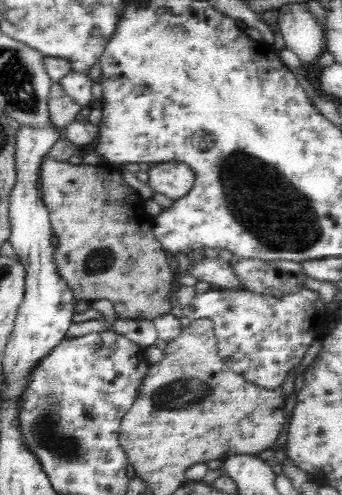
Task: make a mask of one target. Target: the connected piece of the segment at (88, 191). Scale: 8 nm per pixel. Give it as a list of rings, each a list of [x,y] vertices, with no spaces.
[[[51,154],[44,156],[43,161],[40,164],[39,174],[39,187],[41,189],[41,199],[45,203],[45,207],[49,212],[50,224],[52,225],[52,233],[61,240],[61,256],[55,256],[55,262],[58,268],[58,272],[62,275],[62,280],[69,285],[70,290],[73,291],[74,298],[85,298],[85,300],[109,300],[112,303],[116,315],[119,319],[134,319],[136,316],[140,316],[143,319],[153,319],[160,317],[161,314],[169,313],[172,309],[171,292],[172,292],[172,280],[173,273],[169,269],[167,254],[163,252],[159,241],[154,235],[154,225],[152,224],[152,218],[149,218],[142,209],[144,199],[140,197],[137,190],[133,189],[129,183],[127,183],[120,174],[120,171],[114,165],[107,163],[91,164],[71,164],[67,161],[61,162],[53,159]]]

